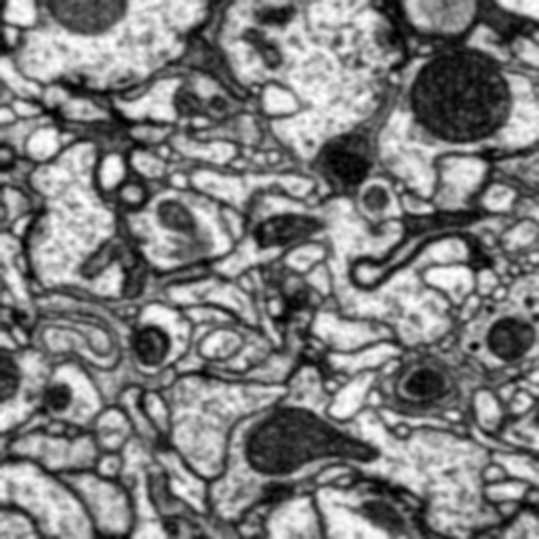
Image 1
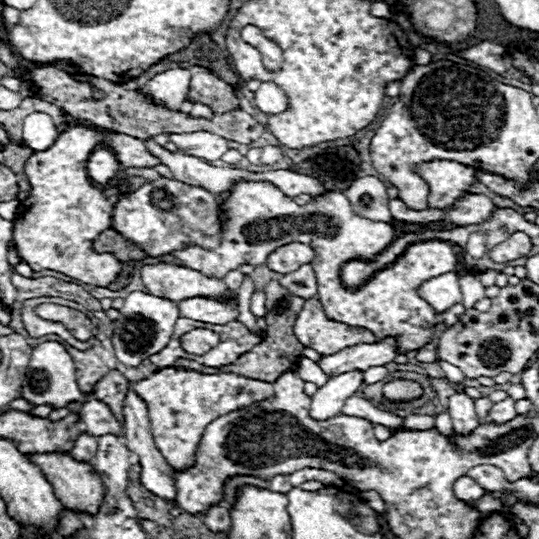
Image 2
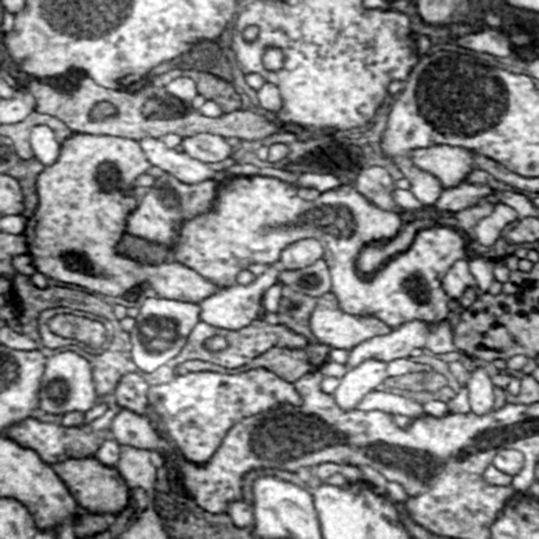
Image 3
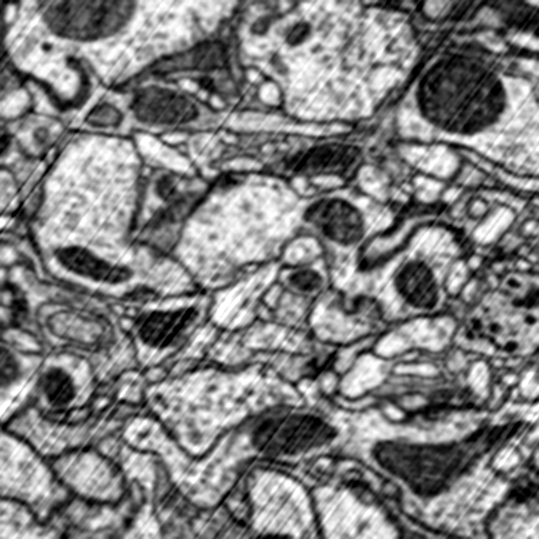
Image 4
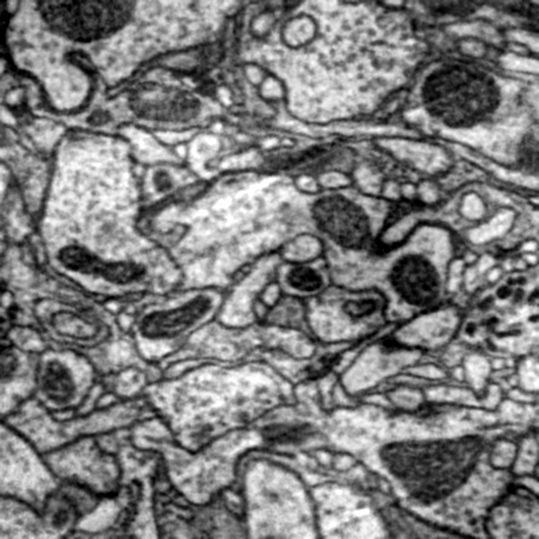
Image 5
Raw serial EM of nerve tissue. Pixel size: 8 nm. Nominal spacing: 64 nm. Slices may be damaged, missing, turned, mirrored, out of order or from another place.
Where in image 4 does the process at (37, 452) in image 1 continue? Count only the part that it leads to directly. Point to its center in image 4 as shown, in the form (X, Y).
(51, 439)

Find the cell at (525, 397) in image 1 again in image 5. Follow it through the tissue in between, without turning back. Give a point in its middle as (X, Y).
(531, 371)

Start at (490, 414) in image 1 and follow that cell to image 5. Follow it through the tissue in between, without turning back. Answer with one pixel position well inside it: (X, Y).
(478, 369)

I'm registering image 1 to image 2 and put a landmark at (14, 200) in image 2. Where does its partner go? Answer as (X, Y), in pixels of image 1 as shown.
(23, 215)

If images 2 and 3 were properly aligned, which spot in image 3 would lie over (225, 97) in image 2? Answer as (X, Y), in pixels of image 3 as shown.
(228, 100)

